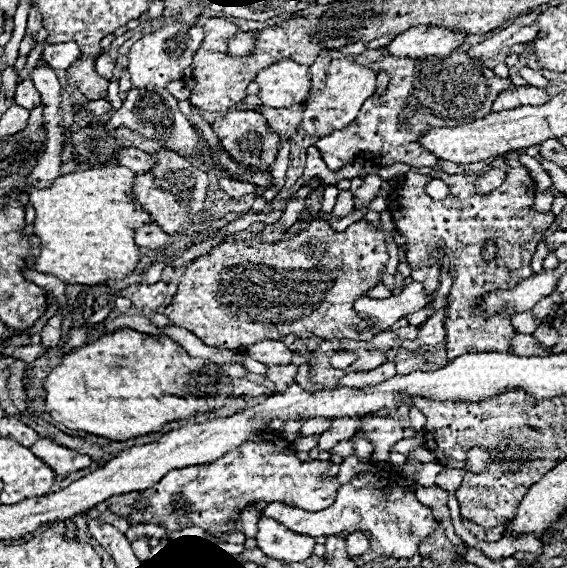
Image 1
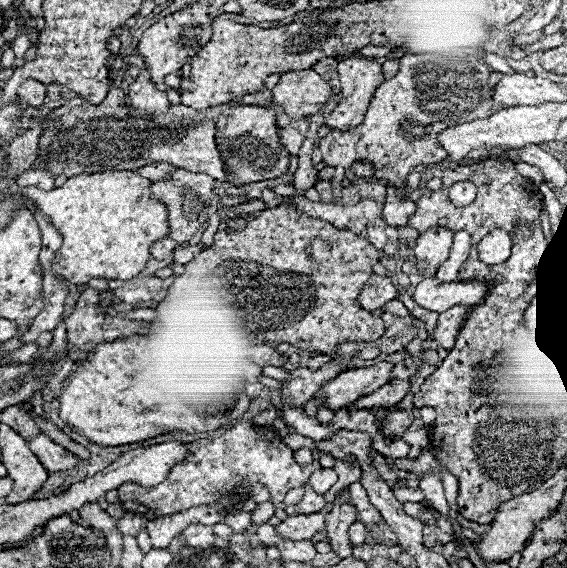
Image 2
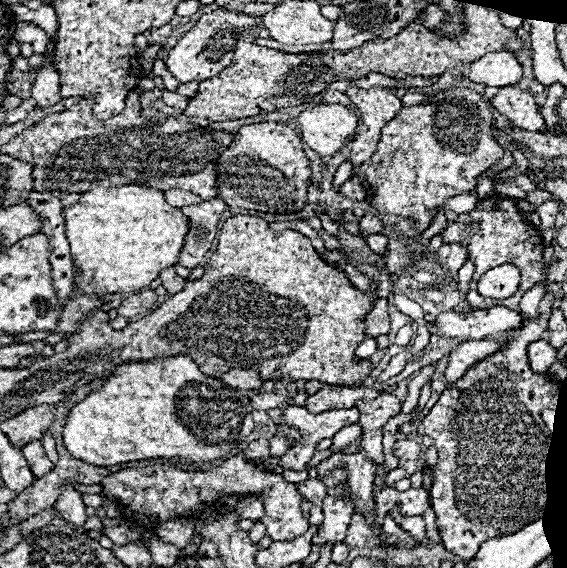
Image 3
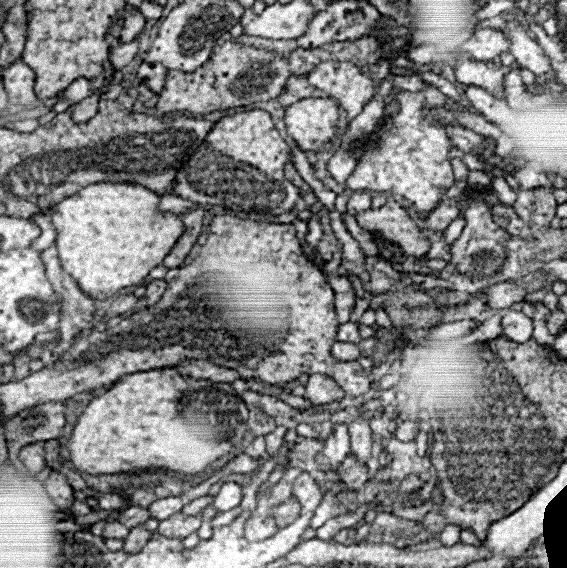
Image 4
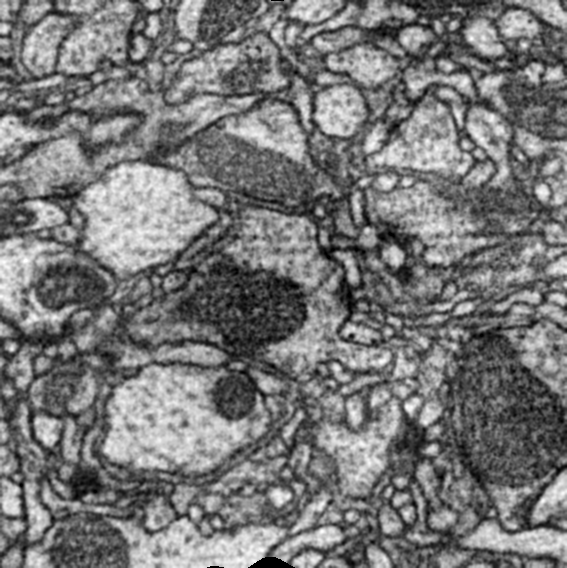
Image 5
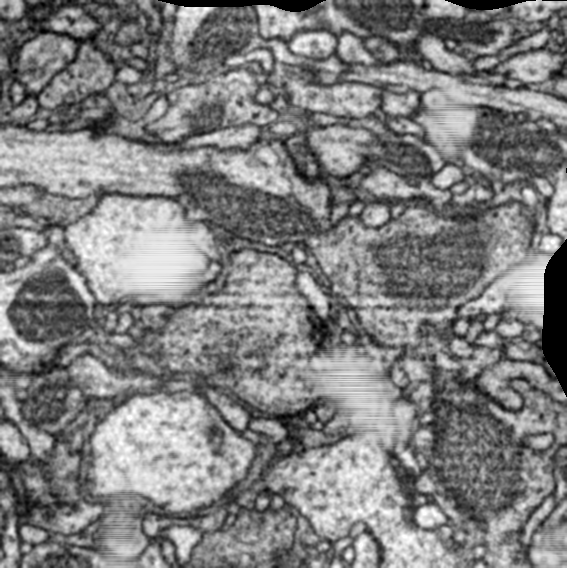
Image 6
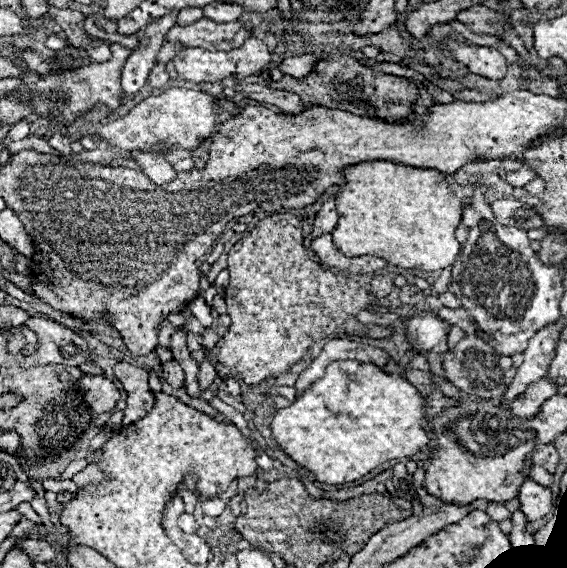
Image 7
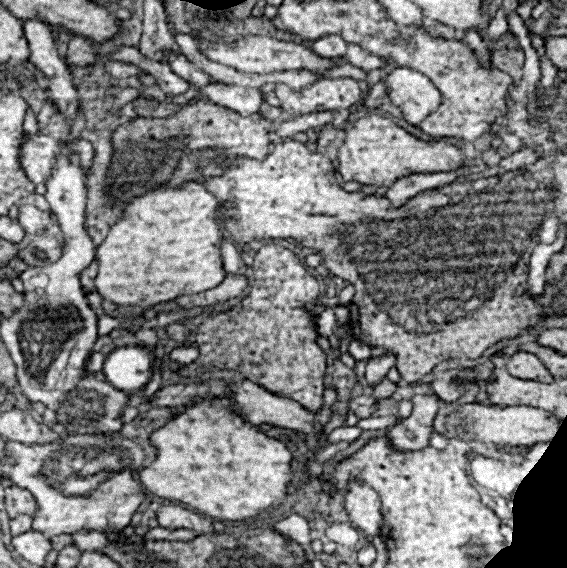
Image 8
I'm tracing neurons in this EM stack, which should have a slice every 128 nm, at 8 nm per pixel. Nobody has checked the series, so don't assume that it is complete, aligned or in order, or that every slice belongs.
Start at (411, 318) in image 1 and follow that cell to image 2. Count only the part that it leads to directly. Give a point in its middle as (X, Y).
(396, 307)

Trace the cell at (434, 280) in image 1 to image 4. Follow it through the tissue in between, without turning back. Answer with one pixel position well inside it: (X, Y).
(437, 222)

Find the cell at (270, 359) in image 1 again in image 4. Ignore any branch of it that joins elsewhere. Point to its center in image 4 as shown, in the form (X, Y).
(201, 370)

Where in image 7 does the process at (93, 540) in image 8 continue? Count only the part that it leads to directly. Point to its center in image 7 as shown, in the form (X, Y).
(397, 539)

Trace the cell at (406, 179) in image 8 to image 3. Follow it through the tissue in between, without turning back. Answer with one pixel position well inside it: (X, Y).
(370, 225)

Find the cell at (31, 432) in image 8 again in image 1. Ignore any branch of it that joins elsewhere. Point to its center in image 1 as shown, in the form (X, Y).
(64, 461)

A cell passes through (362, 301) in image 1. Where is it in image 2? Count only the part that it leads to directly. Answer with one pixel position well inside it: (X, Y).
(430, 294)

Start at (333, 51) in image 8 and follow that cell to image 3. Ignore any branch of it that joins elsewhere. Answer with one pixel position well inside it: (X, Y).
(297, 21)

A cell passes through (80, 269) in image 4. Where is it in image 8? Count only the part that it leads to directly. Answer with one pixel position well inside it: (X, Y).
(168, 244)

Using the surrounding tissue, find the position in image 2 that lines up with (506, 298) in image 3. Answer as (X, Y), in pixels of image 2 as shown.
(504, 260)

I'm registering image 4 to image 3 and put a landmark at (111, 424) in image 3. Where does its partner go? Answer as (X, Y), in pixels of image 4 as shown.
(102, 427)

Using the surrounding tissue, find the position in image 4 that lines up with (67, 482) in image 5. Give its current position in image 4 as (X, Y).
(53, 500)

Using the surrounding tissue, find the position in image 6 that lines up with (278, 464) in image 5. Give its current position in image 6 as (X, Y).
(249, 497)

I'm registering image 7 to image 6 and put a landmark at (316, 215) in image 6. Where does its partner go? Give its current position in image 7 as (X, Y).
(228, 180)

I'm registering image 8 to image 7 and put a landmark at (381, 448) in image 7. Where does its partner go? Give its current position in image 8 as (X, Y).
(174, 484)

